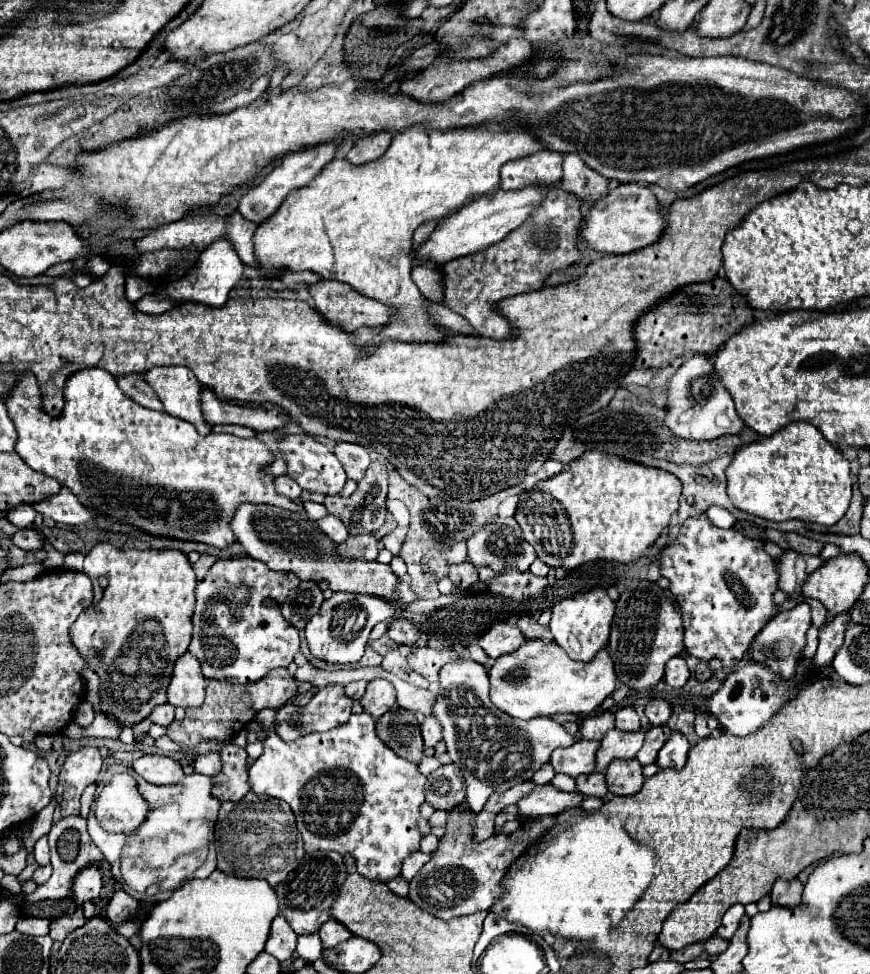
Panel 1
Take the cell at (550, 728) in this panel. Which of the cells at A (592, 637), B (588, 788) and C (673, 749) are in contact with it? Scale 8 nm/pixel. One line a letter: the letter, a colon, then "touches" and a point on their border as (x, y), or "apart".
A: apart
B: apart
C: apart

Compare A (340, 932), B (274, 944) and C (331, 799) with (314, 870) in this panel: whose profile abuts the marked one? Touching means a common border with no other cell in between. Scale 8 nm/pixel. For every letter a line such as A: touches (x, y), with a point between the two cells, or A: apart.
A: touches (322, 923)
B: touches (288, 923)
C: touches (326, 850)

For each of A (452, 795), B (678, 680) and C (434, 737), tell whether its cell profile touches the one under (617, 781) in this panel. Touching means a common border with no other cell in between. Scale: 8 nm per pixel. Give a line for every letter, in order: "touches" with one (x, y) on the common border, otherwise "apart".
A: apart
B: apart
C: apart

